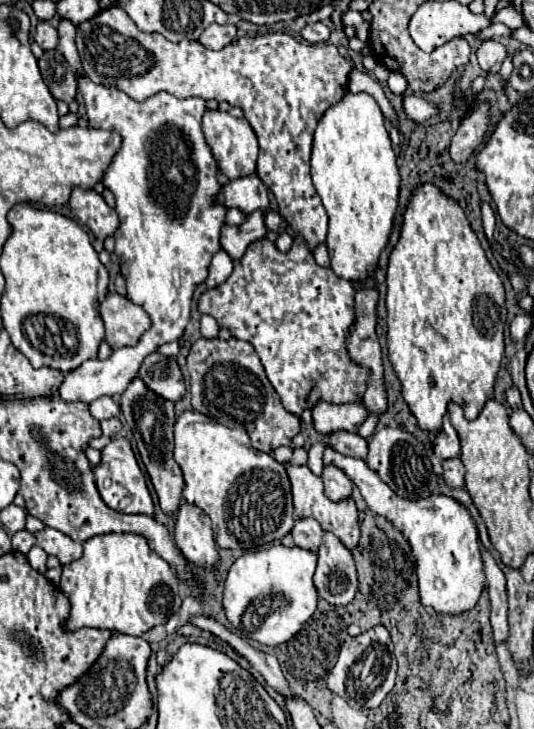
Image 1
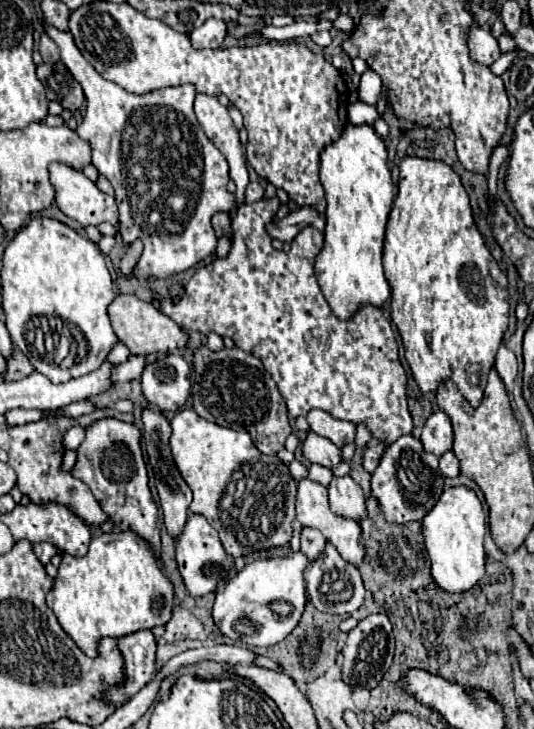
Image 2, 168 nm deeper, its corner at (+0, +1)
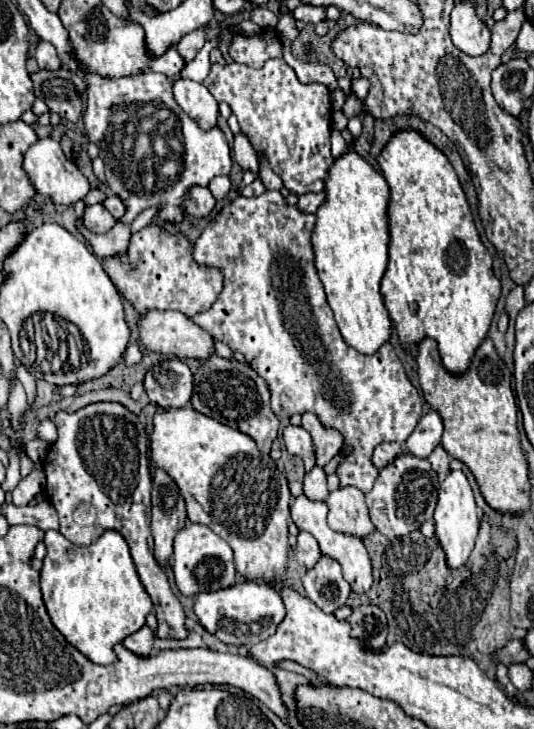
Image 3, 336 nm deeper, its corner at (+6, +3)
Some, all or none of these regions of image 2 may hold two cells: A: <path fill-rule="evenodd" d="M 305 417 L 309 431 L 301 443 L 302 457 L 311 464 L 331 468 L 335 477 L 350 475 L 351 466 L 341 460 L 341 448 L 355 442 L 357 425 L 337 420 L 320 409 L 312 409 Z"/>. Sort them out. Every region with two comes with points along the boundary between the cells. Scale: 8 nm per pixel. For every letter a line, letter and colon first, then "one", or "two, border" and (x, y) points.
A: two, border (309, 431), (314, 431), (329, 439), (340, 449)

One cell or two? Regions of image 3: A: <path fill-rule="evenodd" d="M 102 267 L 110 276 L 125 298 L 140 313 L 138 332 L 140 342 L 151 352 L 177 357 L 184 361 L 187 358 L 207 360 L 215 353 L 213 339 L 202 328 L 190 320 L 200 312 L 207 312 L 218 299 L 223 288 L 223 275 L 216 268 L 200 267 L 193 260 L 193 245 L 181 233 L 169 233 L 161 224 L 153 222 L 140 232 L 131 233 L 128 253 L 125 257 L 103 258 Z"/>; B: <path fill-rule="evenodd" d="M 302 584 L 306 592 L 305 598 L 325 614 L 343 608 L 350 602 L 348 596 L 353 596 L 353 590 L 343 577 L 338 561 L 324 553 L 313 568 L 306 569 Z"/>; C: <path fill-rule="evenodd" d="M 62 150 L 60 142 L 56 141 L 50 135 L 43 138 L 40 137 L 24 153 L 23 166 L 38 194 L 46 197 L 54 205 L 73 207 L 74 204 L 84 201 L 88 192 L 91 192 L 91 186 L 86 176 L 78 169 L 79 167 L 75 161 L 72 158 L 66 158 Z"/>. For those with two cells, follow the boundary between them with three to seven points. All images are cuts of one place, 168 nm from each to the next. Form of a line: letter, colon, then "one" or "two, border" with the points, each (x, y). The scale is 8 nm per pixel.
A: two, border (140, 313), (153, 308), (171, 309), (177, 310), (189, 317)
B: one
C: one

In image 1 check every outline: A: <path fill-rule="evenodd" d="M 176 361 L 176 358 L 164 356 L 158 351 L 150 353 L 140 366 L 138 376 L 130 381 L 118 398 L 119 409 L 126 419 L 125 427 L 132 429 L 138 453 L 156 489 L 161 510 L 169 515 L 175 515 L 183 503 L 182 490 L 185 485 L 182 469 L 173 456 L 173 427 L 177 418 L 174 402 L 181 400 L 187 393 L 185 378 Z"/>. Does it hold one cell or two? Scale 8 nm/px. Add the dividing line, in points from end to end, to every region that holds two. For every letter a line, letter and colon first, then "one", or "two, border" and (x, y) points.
A: two, border (139, 375), (154, 392), (173, 402)

